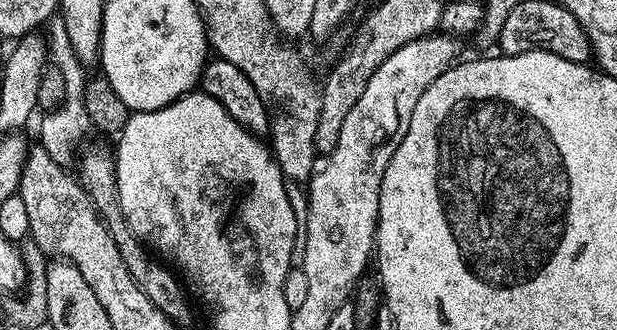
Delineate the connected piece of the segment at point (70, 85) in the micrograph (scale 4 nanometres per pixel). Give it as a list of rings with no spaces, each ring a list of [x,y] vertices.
[[[61,18],[51,19],[48,24],[49,28],[48,60],[51,65],[60,68],[61,76],[64,78],[65,89],[64,98],[59,103],[58,108],[55,108],[53,111],[47,111],[42,116],[44,118],[42,125],[38,128],[37,143],[44,150],[48,150],[48,154],[52,154],[52,158],[57,164],[70,166],[70,163],[73,165],[76,160],[76,154],[74,158],[74,151],[79,147],[78,152],[83,147],[82,139],[88,134],[91,135],[92,132],[88,110],[84,110],[84,90],[86,89],[88,72],[83,63],[78,60],[76,51],[73,50],[72,44],[69,42],[65,22]]]

